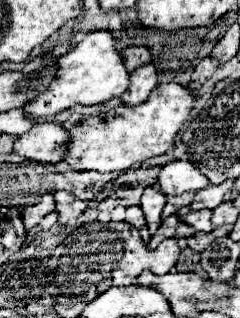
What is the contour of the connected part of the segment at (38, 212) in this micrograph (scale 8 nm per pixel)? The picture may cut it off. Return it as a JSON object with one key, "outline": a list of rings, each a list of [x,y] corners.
{"outline":[[[45,194],[41,196],[41,202],[35,204],[35,206],[25,206],[23,212],[21,212],[21,218],[23,218],[23,226],[27,230],[31,230],[33,226],[37,226],[49,212],[55,210],[55,204],[53,204],[53,194]]]}

